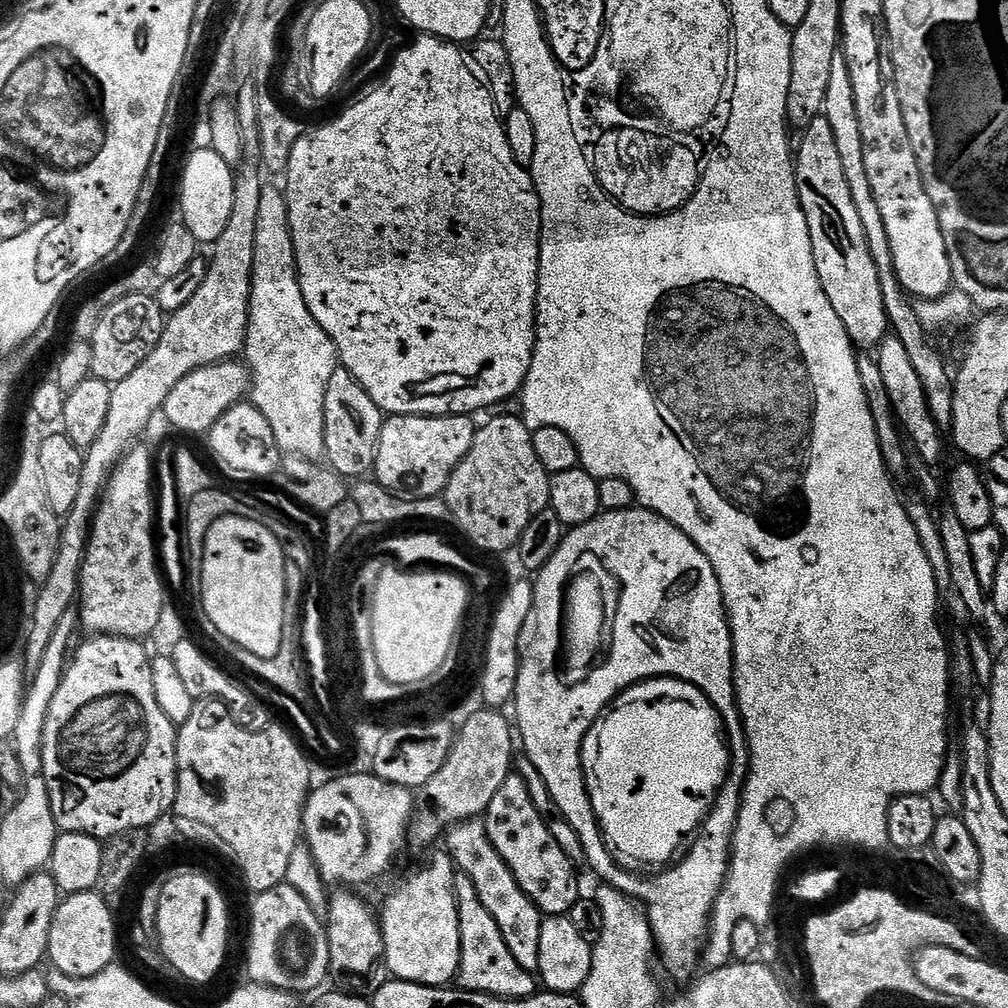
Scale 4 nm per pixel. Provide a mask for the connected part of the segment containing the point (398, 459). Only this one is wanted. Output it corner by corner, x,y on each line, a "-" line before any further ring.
389,415
378,438
378,454
374,479
376,483
406,500
430,500
439,497
448,486
456,467
464,461
474,442
478,428
472,425
473,417
466,416
393,416

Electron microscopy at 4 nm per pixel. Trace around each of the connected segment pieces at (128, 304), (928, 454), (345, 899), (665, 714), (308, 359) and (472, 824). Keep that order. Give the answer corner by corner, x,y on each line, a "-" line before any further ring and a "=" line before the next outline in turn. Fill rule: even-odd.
139,292
114,302
102,314
90,341
93,350
91,375
109,385
122,382
122,378
130,378
130,374
146,362
146,354
158,346
165,319
166,314
158,306
155,295
=
885,335
874,352
874,359
878,370
882,370
882,382
886,382
886,394
890,394
892,403
892,415
911,451
921,456
928,464
936,464
940,460
940,455
944,452
944,440
941,428
930,418
930,408
926,406
926,396
922,390
922,382
918,379
918,374
914,371
914,366
910,366
910,358
906,354
906,349
902,347
902,342
894,335
=
340,890
328,901
328,914
326,927
328,929
328,941
330,942
330,980
339,991
354,996
371,998
377,990
383,986
386,979
386,965
384,963
384,935
380,933
380,922
377,913
372,913
372,908
360,896
355,896
355,891
=
657,678
633,684
631,688
620,693
592,723
592,728
584,736
584,748
580,752
580,765
584,771
583,783
588,791
588,803
594,824
600,827
600,836
604,839
604,848
612,855
611,863
618,868
625,868
630,874
648,874
653,870
663,870
676,863
692,846
693,839
704,823
709,808
720,793
724,779
728,777
728,742
724,734
724,723
714,710
714,706
693,684
684,680
=
265,183
258,205
258,231
254,234
254,270
250,286
248,329
242,353
250,373
250,403
262,413
266,422
270,422
270,430
274,430
274,438
281,453
301,456
303,460
319,461
324,456
326,386
336,373
338,357
334,342
328,337
326,330
318,326
314,314
310,314
306,306
306,298
302,298
284,188
280,186
275,188
271,183
=
483,819
463,820
461,824
447,829
447,840
447,855
451,856
457,873
474,882
474,890
478,890
478,902
482,902
490,918
498,922
498,930
502,930
502,938
506,941
510,954
514,954
514,962
518,962
522,970
533,974
539,973
538,942
542,938
542,922
545,917
538,910
538,906
534,906
534,902
526,898
514,874
510,874
510,866
502,862
502,854
494,850
494,844
490,842

